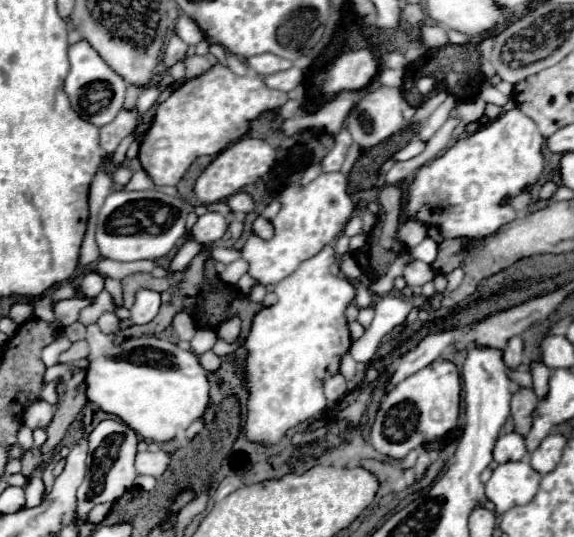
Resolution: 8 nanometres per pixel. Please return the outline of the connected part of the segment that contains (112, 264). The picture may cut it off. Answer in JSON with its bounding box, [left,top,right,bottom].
[97,260,157,278]

